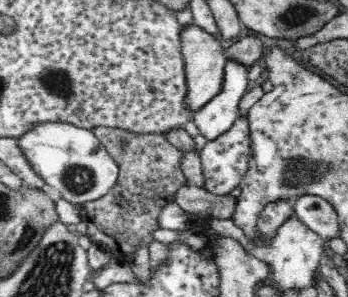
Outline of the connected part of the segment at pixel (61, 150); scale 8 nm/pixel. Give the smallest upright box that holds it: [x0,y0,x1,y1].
[17,123,119,203]

